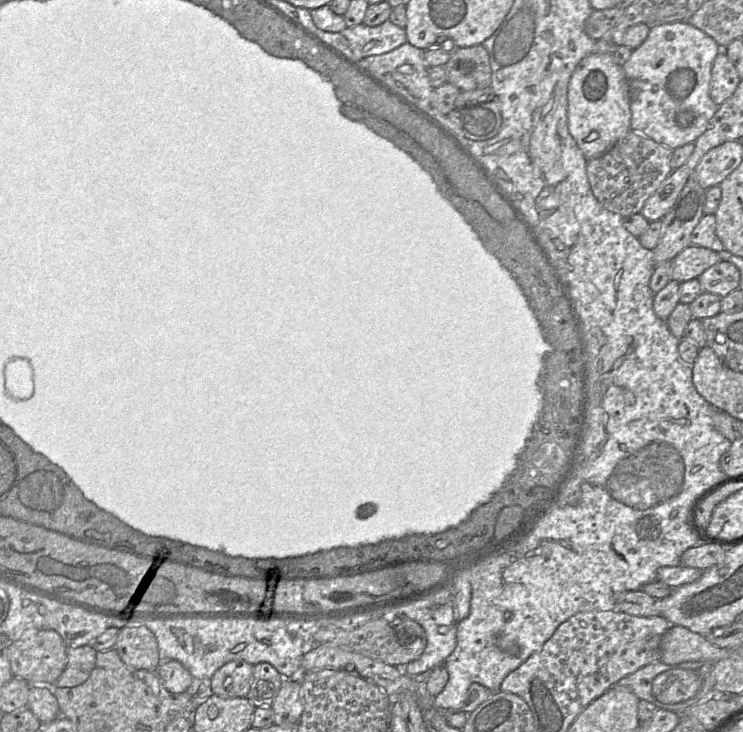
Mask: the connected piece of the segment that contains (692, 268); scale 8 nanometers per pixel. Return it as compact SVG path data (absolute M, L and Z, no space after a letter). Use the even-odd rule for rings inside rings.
M689 245L672 260L672 279L678 283L697 279L704 271L720 261L717 252Z

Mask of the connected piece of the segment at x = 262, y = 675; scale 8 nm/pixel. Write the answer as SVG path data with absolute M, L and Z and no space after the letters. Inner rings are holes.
M269 663L254 666L253 680L247 699L255 707L271 706L285 678Z

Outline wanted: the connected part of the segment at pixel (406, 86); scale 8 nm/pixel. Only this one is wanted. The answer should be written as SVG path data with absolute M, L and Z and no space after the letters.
M406 42L390 52L366 57L357 63L382 85L402 97L408 103L427 112L435 119L437 119L437 114L447 119L446 115L431 106L434 88L430 84L429 67L425 61L424 52L425 50Z

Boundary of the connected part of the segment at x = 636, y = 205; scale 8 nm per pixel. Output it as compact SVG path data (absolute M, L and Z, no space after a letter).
M630 130L607 153L587 160L586 173L594 196L604 208L622 217L640 213L645 202L673 171L671 167L672 153L673 150Z

